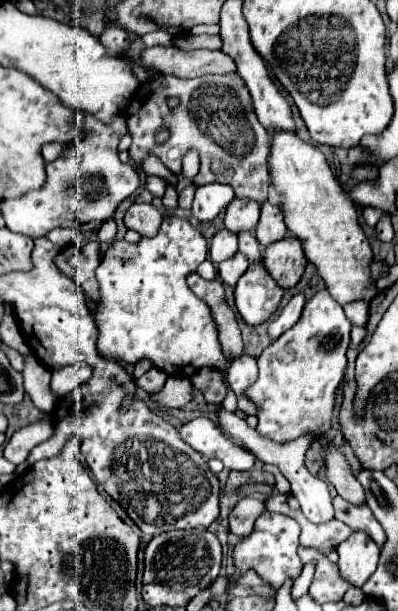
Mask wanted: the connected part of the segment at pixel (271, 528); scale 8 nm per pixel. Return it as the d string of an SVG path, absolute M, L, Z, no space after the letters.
M265 511L255 521L251 535L239 539L239 543L235 545L233 551L235 571L229 575L229 583L235 583L247 571L255 571L263 581L267 581L277 591L287 579L295 581L303 571L303 563L297 555L297 547L299 547L299 525L295 523L295 519Z

